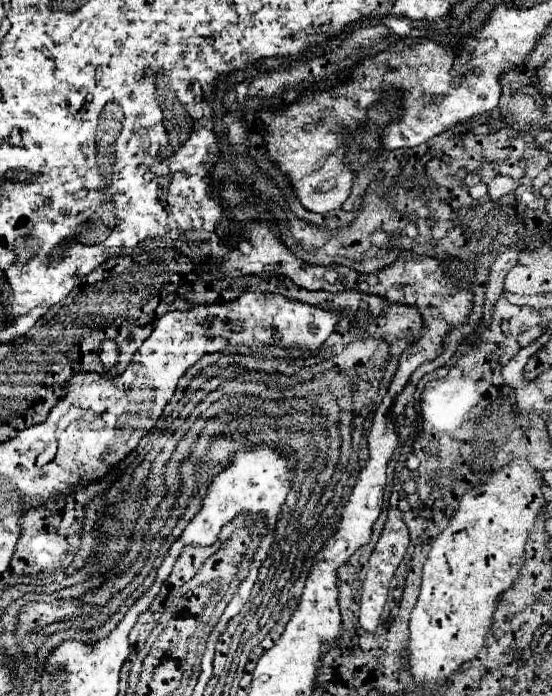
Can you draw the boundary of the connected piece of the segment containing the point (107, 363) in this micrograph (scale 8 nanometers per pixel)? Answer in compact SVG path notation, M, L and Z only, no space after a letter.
M103 340L103 342L99 344L99 348L97 348L97 354L99 354L99 362L101 362L107 370L115 368L117 362L119 362L119 348L117 348L115 340Z

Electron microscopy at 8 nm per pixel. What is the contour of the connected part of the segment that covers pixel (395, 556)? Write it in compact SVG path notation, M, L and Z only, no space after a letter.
M393 486L391 488L391 498L389 498L389 514L387 514L387 522L383 526L383 532L375 544L375 550L369 558L369 574L363 582L363 594L361 594L361 610L359 610L359 624L365 632L375 632L379 626L379 618L387 600L387 590L389 590L389 582L397 570L397 566L401 564L407 544L409 544L409 532L407 526L403 522L403 514L397 508L397 500L399 500L399 490L401 486Z

